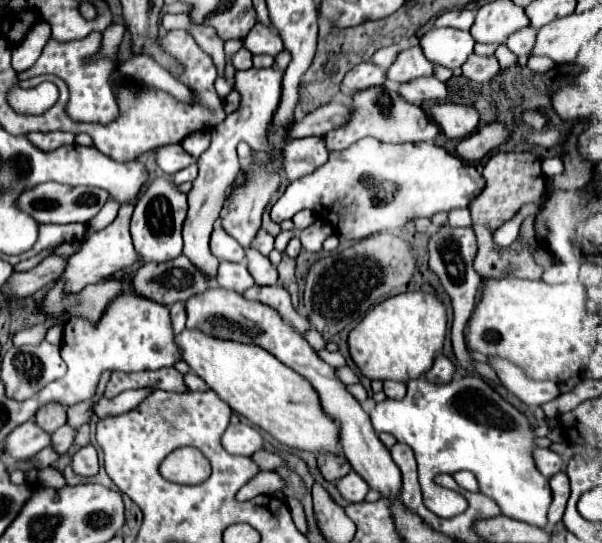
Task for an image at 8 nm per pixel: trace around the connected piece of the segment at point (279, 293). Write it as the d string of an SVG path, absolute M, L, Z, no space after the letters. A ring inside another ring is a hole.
M253 286L253 288L245 290L243 296L247 300L257 300L257 302L263 302L263 304L269 304L271 308L275 308L299 334L309 332L311 326L309 326L307 318L297 314L297 310L291 304L291 296L285 288L281 288L281 286Z

